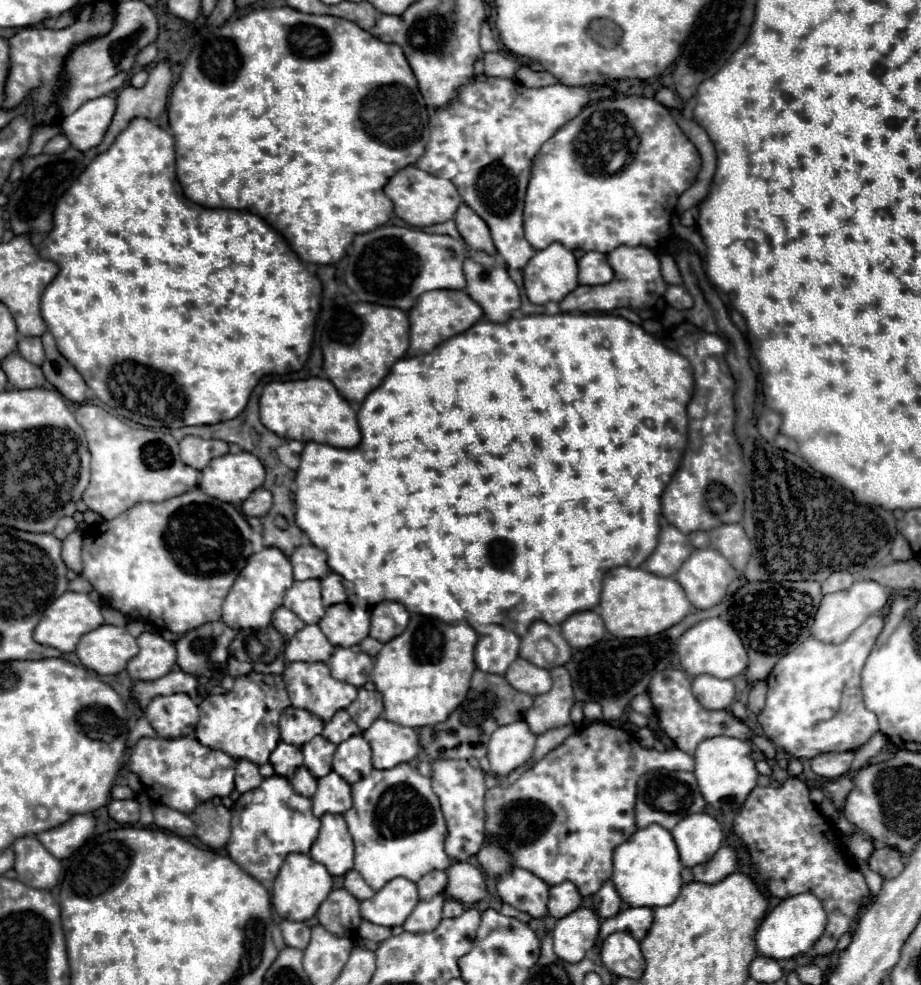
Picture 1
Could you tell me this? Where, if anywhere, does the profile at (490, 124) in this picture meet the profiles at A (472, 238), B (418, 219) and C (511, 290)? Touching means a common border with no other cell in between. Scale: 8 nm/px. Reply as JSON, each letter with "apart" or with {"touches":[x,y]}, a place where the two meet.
{"A":{"touches":[478,215]},"B":{"touches":[441,177]},"C":{"touches":[503,261]}}

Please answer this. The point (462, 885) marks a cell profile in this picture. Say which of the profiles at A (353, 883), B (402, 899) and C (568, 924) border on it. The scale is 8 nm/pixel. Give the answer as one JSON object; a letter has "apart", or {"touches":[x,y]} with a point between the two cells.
{"A":"apart","B":"apart","C":"apart"}

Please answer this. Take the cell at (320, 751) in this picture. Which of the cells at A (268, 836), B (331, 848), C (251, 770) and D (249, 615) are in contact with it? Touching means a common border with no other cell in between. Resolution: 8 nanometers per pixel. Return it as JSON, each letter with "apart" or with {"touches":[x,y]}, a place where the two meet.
{"A":"apart","B":"apart","C":"apart","D":"apart"}

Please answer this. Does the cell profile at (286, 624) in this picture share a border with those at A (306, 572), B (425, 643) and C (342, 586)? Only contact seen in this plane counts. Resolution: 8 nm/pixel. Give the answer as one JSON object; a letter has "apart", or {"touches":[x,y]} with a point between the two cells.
{"A":"apart","B":"apart","C":"apart"}

